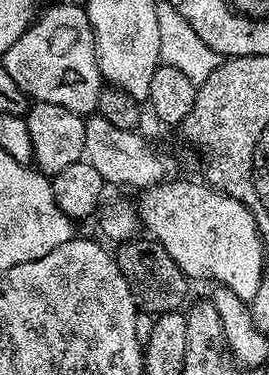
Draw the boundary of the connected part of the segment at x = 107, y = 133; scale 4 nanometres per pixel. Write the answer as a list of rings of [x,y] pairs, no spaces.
[[[99,113],[89,116],[85,122],[84,157],[100,172],[103,182],[147,189],[165,184],[177,176],[175,159],[168,153],[157,151],[140,135],[141,132],[115,127]]]

